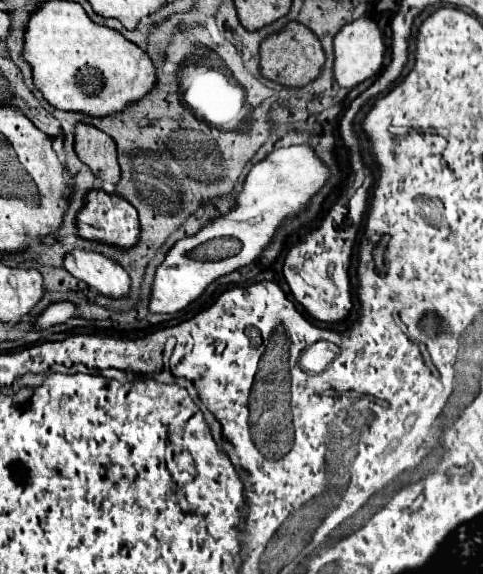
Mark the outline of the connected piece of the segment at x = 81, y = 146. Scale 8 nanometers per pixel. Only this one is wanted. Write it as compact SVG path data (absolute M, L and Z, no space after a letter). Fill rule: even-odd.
M85 123L75 125L75 153L77 157L103 181L119 181L115 141L101 129Z

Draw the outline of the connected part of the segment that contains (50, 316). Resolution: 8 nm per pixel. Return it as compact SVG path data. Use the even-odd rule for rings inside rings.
M55 301L55 303L49 303L45 307L45 311L41 311L35 317L33 327L35 329L47 329L47 327L51 327L55 323L63 323L63 321L71 319L75 313L77 313L75 303L71 303L71 301Z

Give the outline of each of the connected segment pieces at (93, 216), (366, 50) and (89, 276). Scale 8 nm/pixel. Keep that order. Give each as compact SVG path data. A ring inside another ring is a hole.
M91 189L83 197L83 207L77 213L77 233L85 239L95 239L119 247L131 247L137 243L139 237L139 223L137 223L137 211L133 205L129 205L119 195L109 195L101 189Z
M359 17L353 23L347 23L341 27L341 31L333 39L333 51L335 51L335 61L333 61L333 79L339 87L351 89L359 85L361 81L373 77L381 65L383 65L383 55L385 55L385 43L383 43L383 33L377 27L377 23L369 17Z
M73 249L65 255L63 267L73 277L97 289L103 295L123 297L129 293L129 275L117 261L105 257L99 251Z

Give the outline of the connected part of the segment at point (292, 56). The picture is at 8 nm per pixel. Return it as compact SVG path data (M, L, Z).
M289 21L279 33L273 33L261 41L261 51L259 51L261 75L283 87L303 87L311 83L319 75L323 61L325 55L319 39L311 29L307 29L299 21Z

